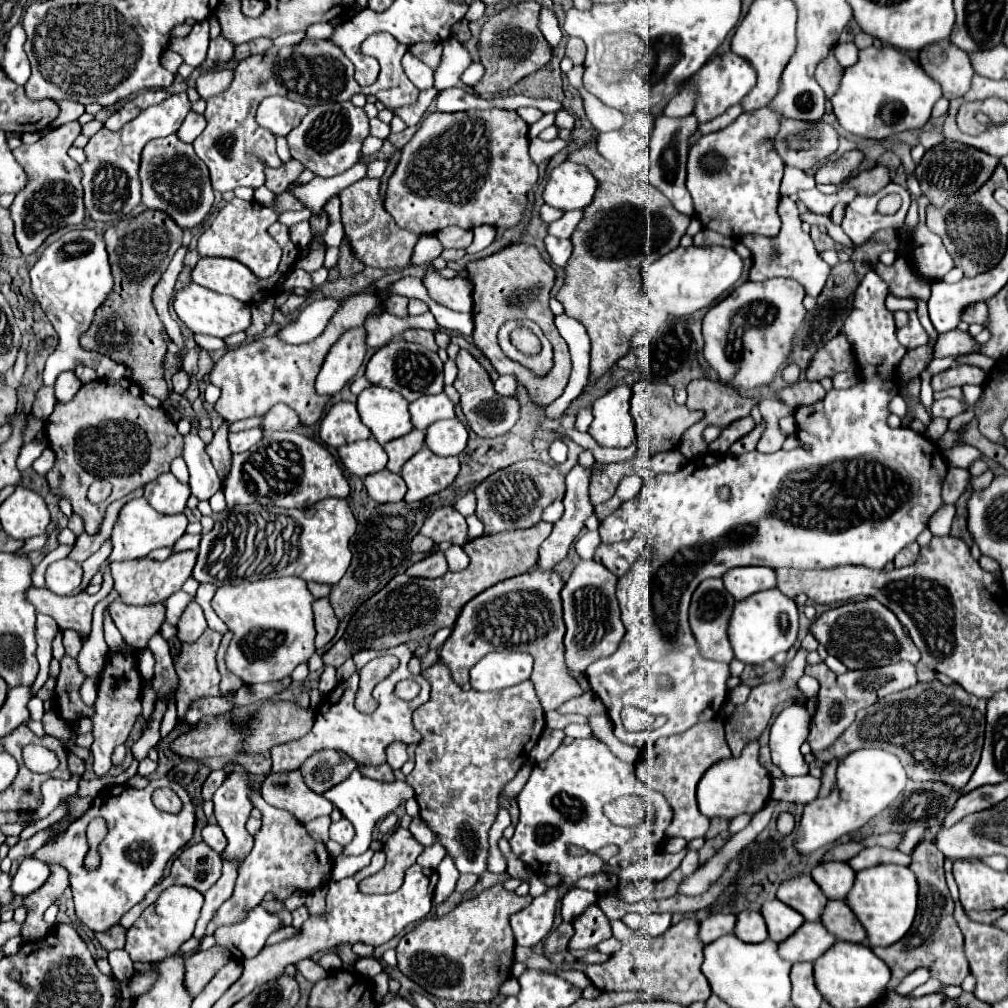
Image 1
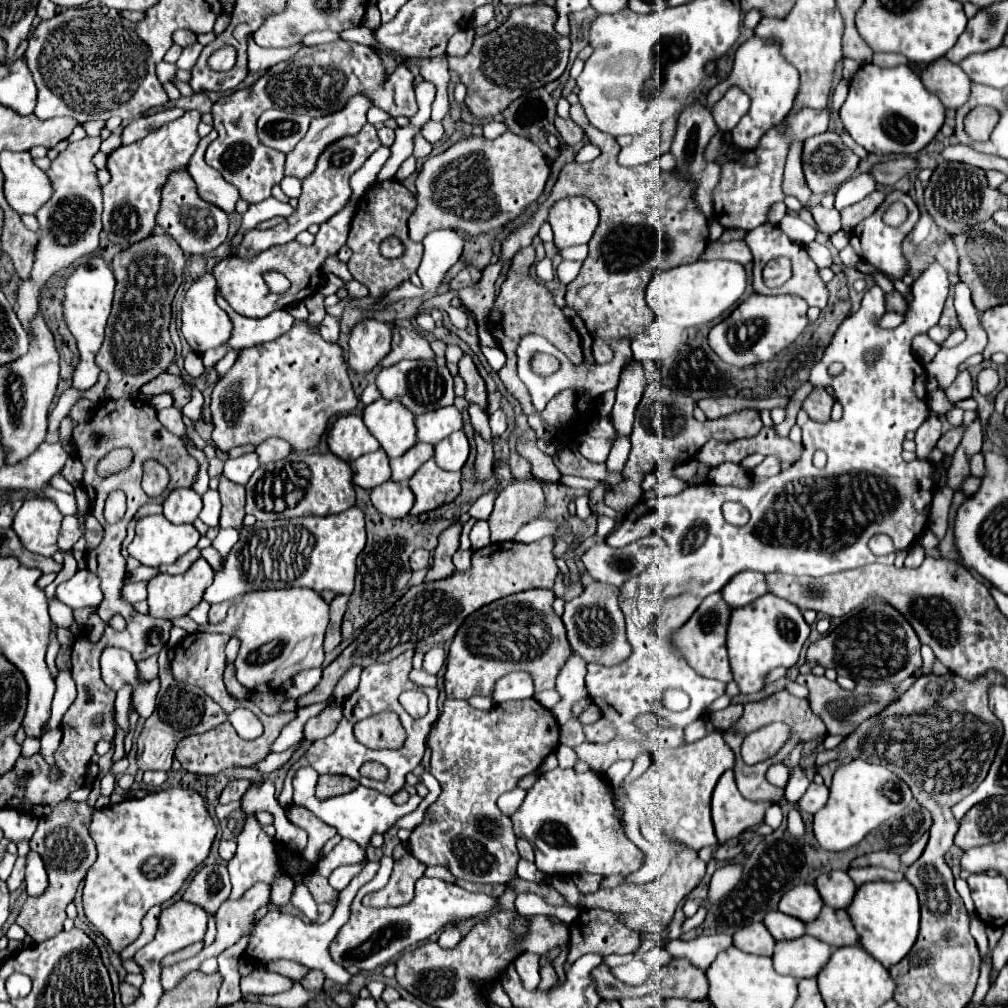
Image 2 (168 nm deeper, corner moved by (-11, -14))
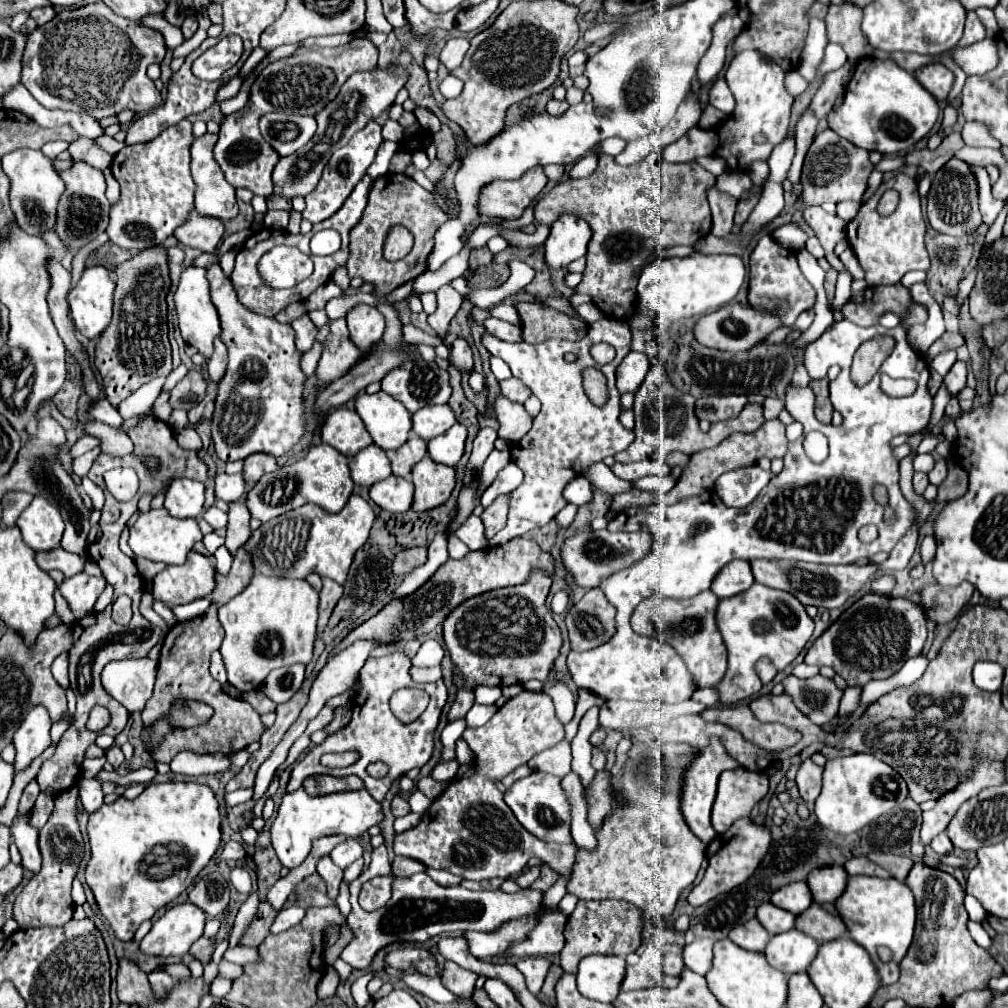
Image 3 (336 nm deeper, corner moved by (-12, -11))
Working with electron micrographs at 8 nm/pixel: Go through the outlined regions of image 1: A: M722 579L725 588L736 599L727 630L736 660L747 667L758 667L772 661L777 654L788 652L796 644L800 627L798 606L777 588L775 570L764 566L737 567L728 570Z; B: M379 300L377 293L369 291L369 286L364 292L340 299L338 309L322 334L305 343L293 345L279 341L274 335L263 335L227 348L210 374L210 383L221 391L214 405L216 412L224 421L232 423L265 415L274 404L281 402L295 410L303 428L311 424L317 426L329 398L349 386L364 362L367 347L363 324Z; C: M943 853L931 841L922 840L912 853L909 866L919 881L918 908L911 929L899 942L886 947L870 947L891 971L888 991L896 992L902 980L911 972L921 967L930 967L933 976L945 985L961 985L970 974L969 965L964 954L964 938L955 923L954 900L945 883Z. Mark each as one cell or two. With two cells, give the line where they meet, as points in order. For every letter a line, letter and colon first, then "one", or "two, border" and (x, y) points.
A: two, border (776, 588), (764, 589), (736, 601)
B: two, border (362, 327), (347, 329), (330, 346), (322, 359), (313, 387), (318, 393), (329, 397)
C: one

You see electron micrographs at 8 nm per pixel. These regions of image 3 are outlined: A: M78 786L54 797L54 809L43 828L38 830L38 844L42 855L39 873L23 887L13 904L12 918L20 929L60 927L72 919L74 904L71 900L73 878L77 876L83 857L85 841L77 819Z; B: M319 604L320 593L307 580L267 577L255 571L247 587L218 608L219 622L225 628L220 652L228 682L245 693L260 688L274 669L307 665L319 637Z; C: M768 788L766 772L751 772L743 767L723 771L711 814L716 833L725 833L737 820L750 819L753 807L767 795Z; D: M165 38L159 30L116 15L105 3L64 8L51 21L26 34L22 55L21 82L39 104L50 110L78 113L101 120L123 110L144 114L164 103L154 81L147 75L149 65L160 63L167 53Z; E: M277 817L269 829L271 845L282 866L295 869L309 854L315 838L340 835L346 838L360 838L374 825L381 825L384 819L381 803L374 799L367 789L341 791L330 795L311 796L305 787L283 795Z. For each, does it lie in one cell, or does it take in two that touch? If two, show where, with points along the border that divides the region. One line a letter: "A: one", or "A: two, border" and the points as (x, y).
A: one
B: one
C: one
D: one
E: one

